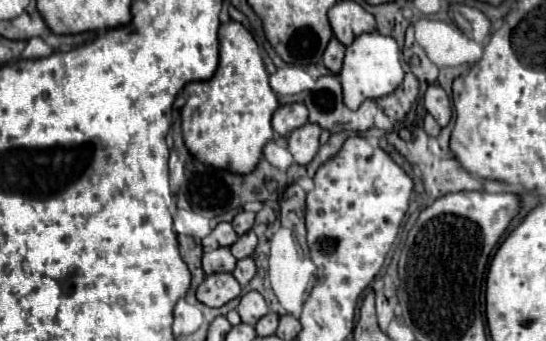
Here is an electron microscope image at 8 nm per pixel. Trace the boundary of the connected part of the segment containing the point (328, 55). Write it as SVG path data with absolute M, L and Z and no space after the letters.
M333 38L329 44L327 44L327 50L323 54L323 64L333 72L333 74L339 74L341 68L343 68L343 58L345 58L345 46Z

